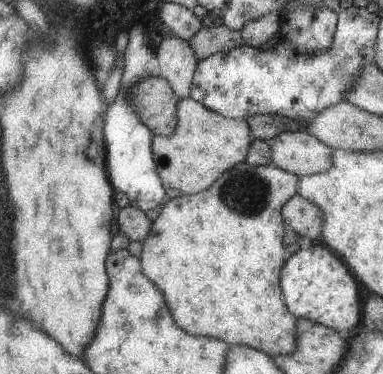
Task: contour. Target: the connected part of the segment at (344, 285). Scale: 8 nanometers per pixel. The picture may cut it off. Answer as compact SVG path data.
M311 245L289 256L281 271L280 283L286 307L297 320L309 319L337 331L349 331L359 322L361 302L357 284L325 246Z

